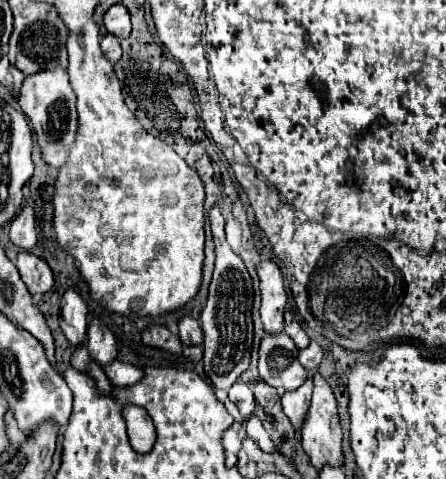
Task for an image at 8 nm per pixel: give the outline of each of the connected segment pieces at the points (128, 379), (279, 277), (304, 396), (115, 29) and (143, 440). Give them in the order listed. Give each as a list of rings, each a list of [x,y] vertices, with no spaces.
[[[115,358],[115,362],[109,362],[104,370],[111,385],[119,386],[119,388],[133,386],[135,382],[139,382],[139,380],[143,378],[143,370],[141,370],[141,368],[129,364],[129,362],[117,360],[117,358]]]
[[[263,260],[257,264],[257,276],[261,280],[261,320],[265,332],[277,334],[283,330],[283,310],[287,306],[283,274],[275,262]]]
[[[309,370],[309,372],[307,372],[307,382],[303,382],[303,386],[299,386],[299,390],[291,390],[291,392],[285,392],[285,394],[281,396],[283,412],[287,414],[287,418],[291,420],[291,424],[293,424],[295,428],[301,428],[301,422],[303,422],[305,412],[307,412],[307,408],[309,408],[315,372],[317,372],[317,370]]]
[[[113,4],[113,6],[107,10],[103,22],[105,22],[105,28],[107,28],[111,34],[115,34],[119,40],[123,40],[123,38],[127,38],[127,36],[131,34],[129,12],[127,12],[127,8],[125,8],[123,4]]]
[[[129,404],[125,408],[125,420],[129,428],[131,446],[141,454],[149,452],[155,444],[155,426],[151,422],[151,416],[143,408]]]

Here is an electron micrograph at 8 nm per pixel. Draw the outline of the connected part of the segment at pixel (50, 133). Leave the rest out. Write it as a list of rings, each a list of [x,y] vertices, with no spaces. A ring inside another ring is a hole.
[[[55,66],[51,70],[43,70],[27,76],[23,80],[23,88],[19,88],[17,102],[22,112],[29,116],[29,122],[35,130],[45,160],[51,166],[63,166],[67,162],[69,146],[75,142],[75,132],[77,132],[77,110],[75,110],[75,98],[67,70],[63,66]],[[57,72],[59,72],[59,80],[57,80]]]

